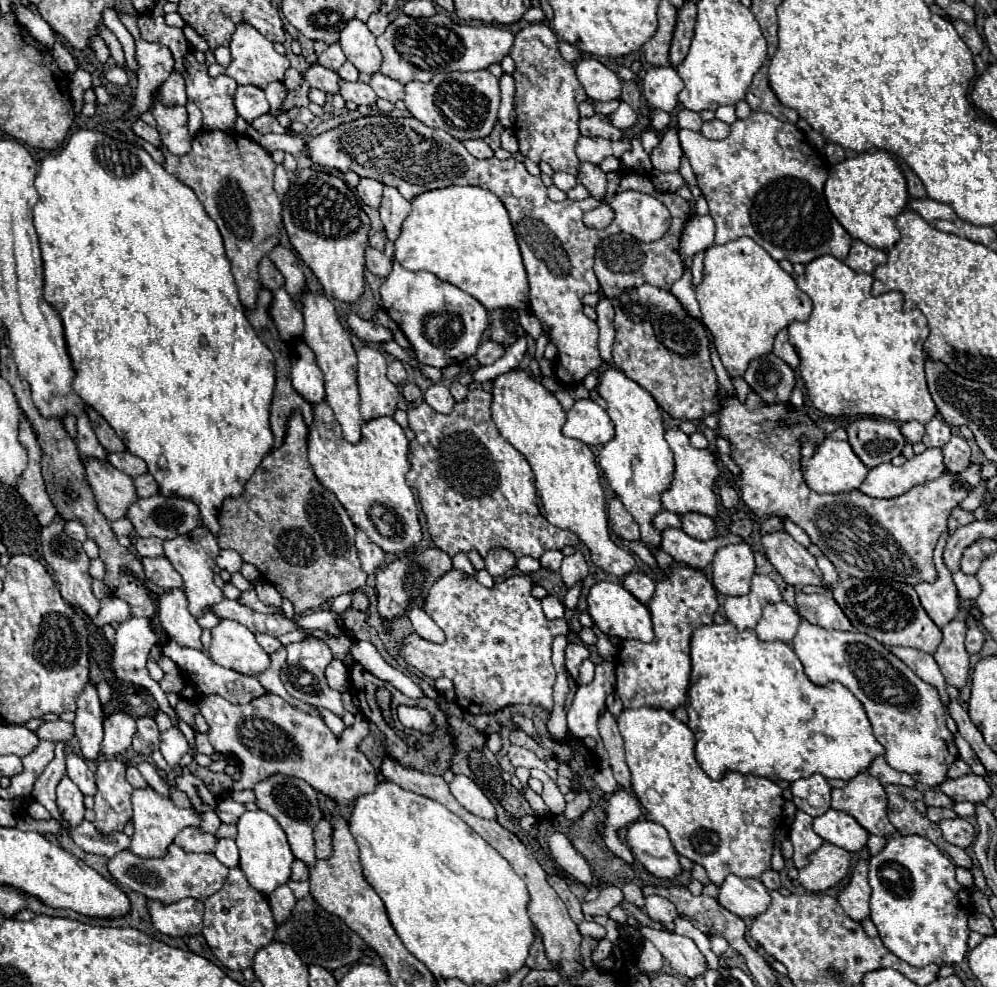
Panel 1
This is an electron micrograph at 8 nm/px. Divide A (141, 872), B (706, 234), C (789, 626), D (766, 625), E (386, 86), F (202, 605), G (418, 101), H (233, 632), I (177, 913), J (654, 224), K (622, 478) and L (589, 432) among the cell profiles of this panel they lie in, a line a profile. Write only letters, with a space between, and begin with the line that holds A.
A
B
C D
E
F
G
H
I
J
K
L

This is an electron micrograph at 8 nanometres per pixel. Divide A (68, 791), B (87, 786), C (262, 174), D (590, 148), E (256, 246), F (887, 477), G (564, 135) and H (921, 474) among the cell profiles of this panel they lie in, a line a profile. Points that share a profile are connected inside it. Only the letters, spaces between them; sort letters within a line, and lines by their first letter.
A
B
C E
D
F H
G

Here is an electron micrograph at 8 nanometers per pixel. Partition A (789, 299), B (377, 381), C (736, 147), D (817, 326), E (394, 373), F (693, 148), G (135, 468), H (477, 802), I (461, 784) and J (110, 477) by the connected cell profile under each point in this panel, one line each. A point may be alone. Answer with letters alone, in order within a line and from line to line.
A
B
C F
D
E
G
H I
J

